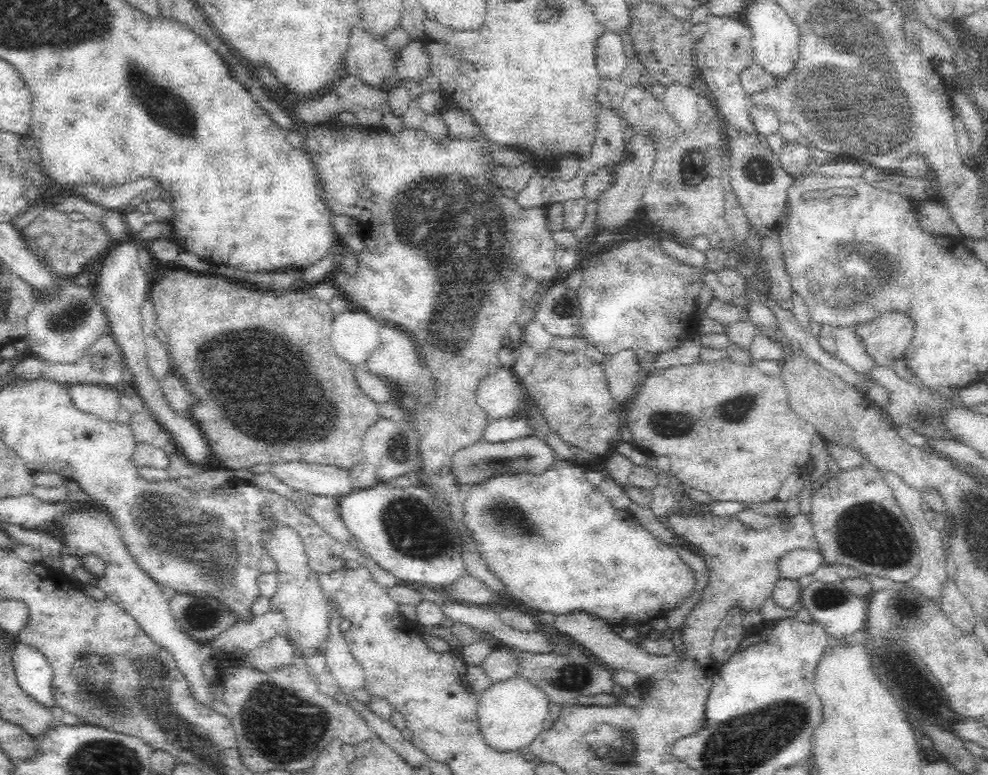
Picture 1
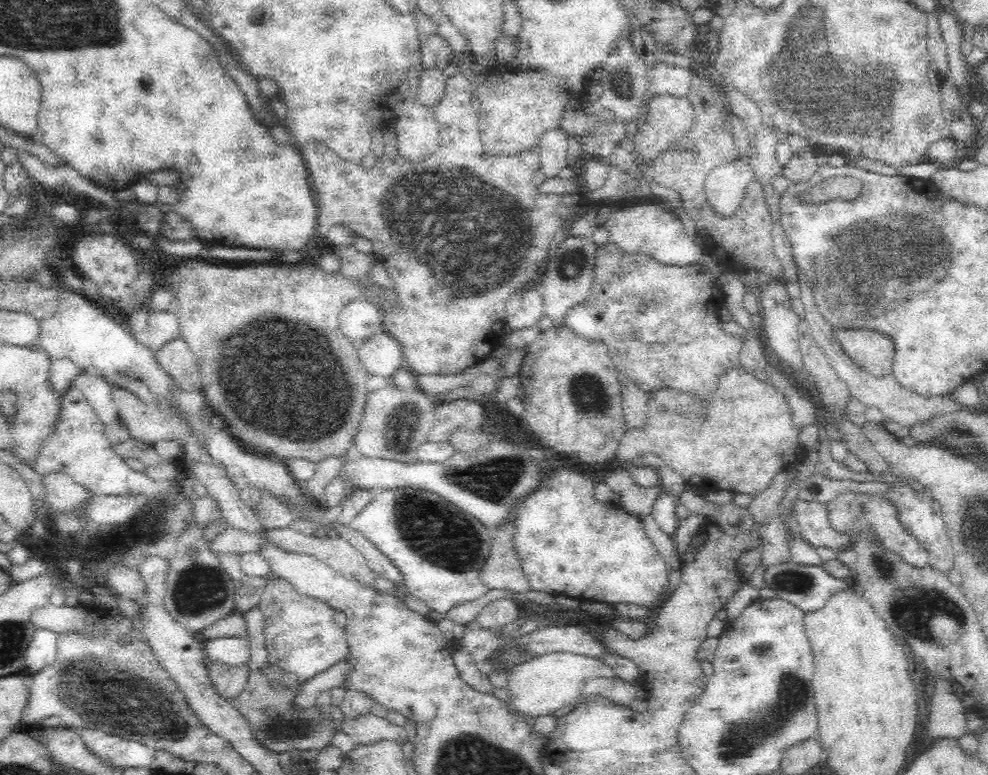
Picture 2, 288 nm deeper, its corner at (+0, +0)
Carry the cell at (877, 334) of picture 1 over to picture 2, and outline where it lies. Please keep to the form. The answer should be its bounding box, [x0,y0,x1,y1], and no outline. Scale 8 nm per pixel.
[834,328,898,378]

